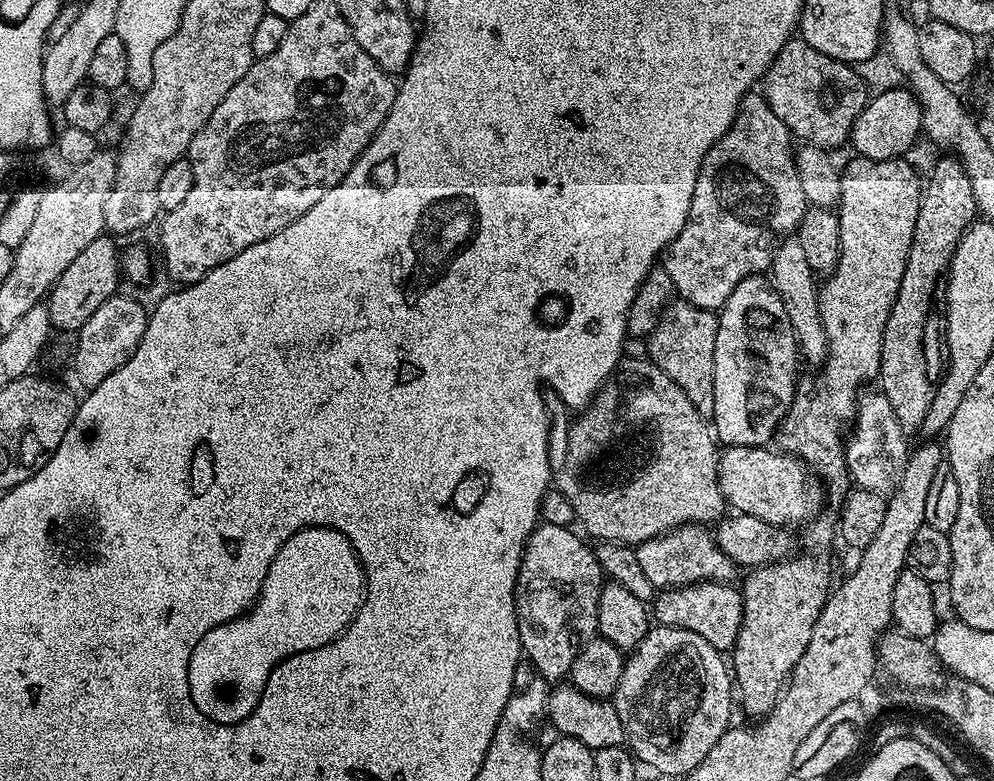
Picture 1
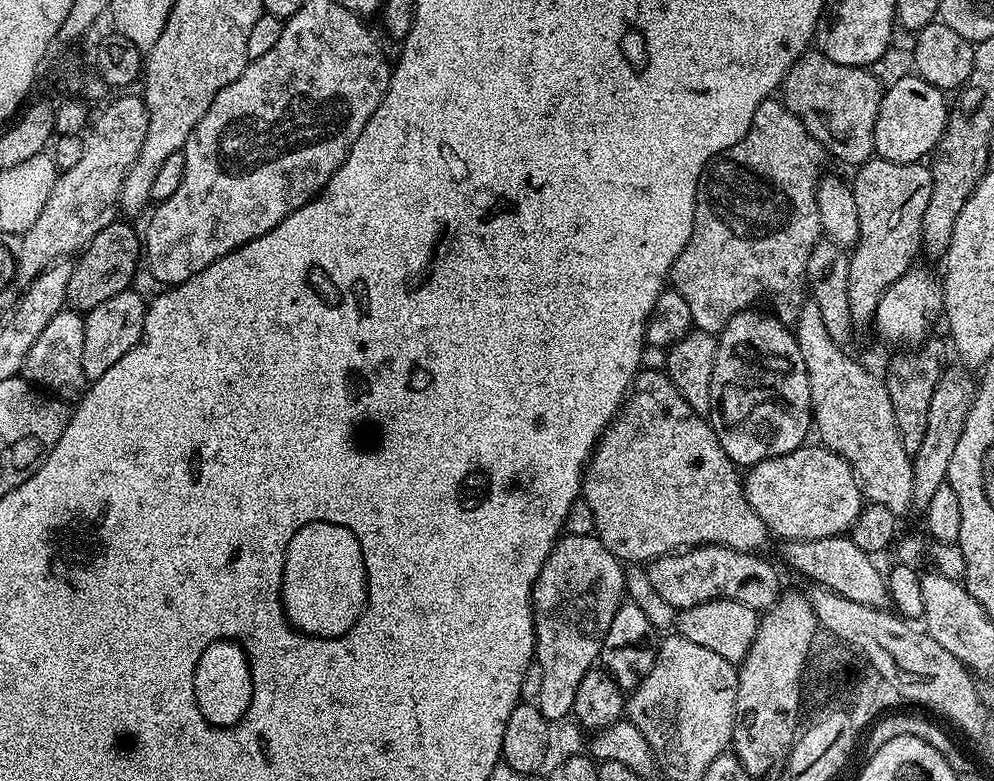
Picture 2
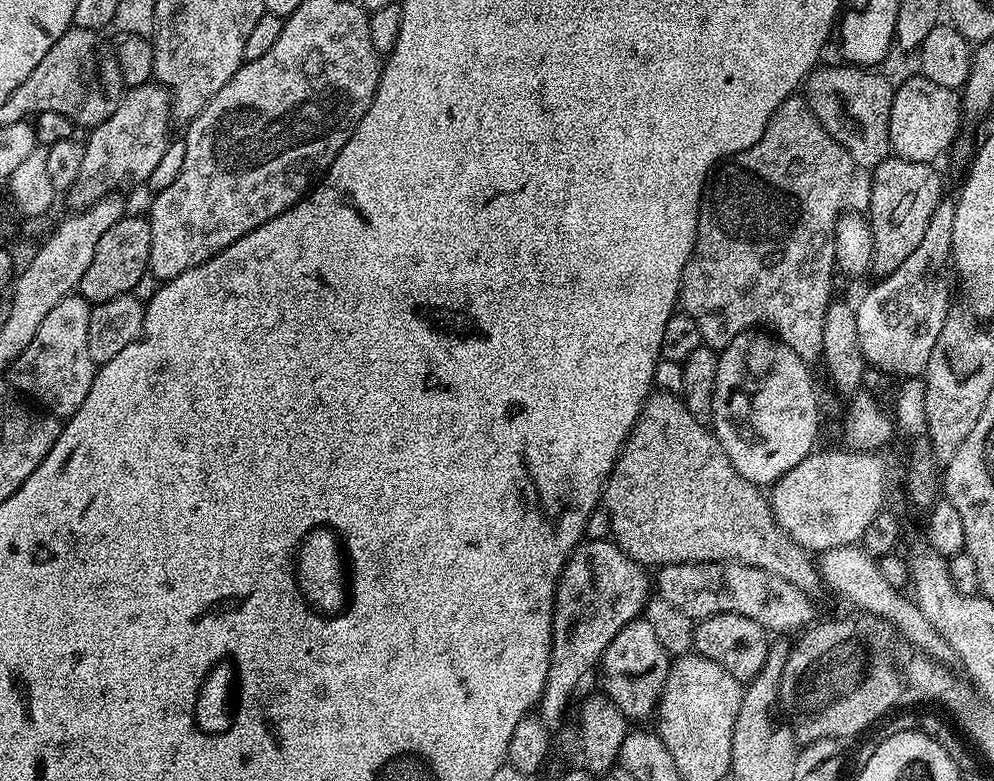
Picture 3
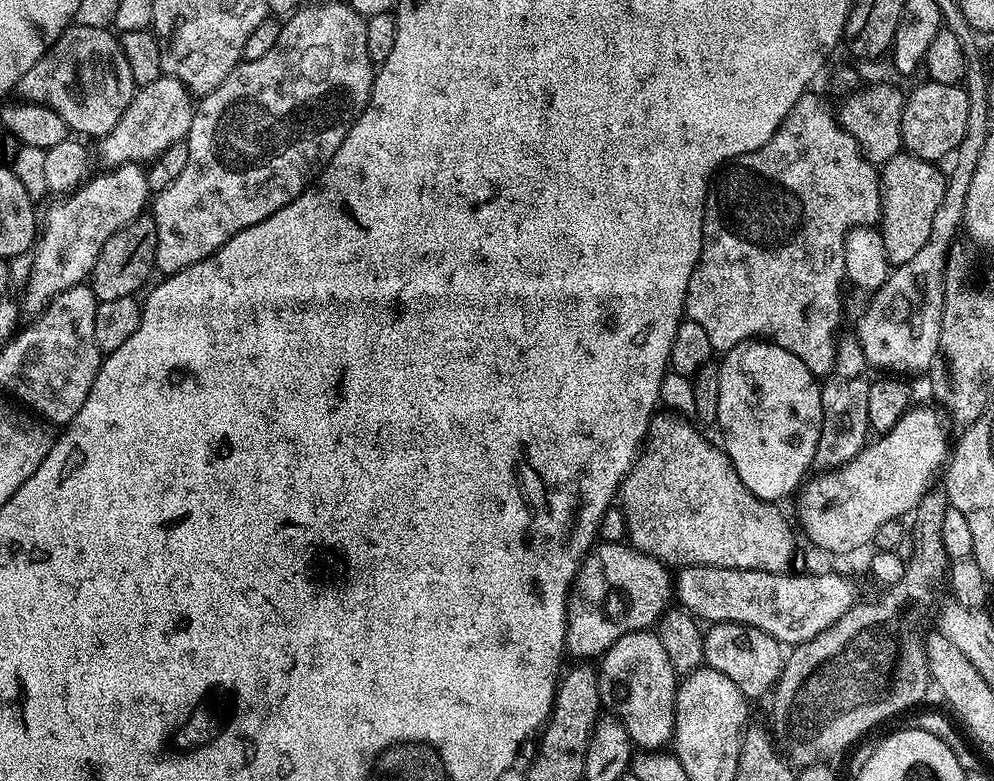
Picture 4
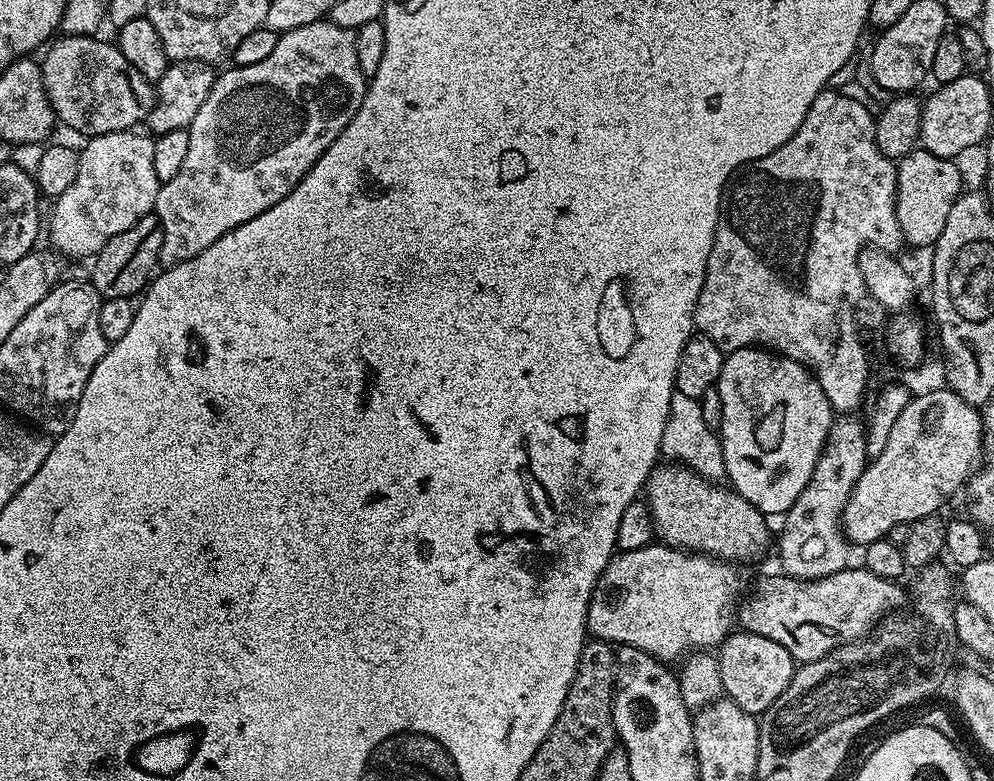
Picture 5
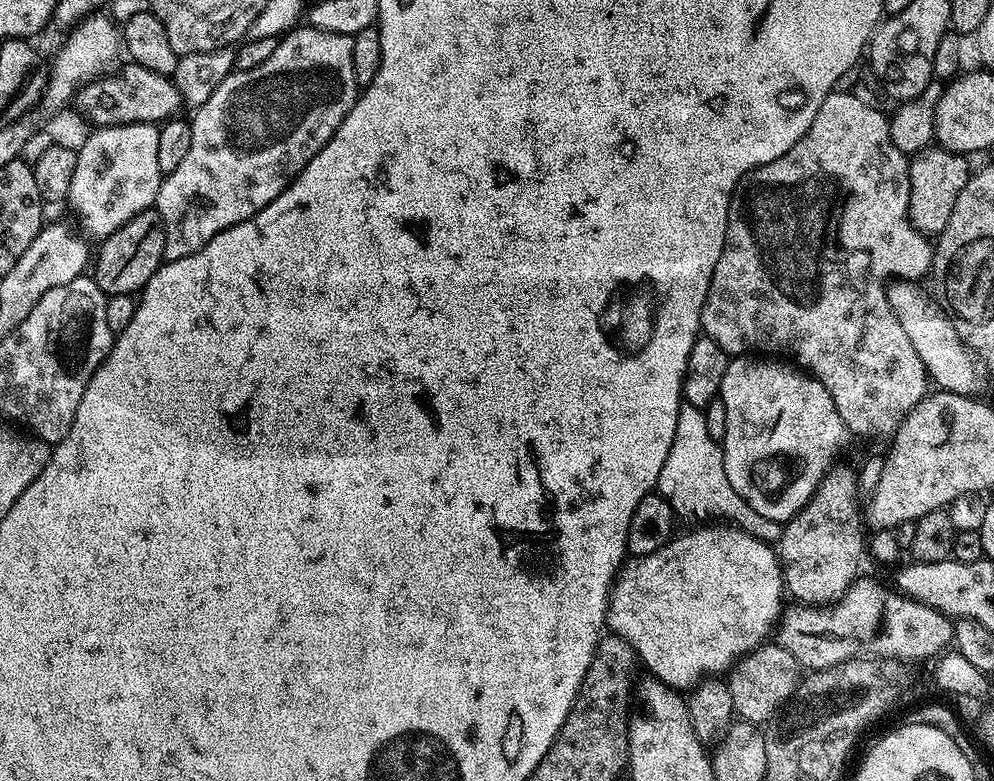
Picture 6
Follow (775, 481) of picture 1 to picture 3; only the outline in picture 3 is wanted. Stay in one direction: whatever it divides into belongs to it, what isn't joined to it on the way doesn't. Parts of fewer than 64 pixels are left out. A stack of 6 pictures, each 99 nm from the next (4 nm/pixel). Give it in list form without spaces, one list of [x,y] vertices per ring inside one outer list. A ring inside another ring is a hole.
[[[832,448],[829,452],[812,451],[794,466],[794,470],[786,470],[786,474],[782,474],[782,478],[770,488],[772,513],[778,526],[782,526],[787,536],[809,554],[834,550],[838,546],[859,545],[862,534],[866,534],[866,526],[870,526],[870,521],[886,508],[884,495],[888,492],[888,464],[880,457],[883,455],[879,451],[858,452],[840,448]]]

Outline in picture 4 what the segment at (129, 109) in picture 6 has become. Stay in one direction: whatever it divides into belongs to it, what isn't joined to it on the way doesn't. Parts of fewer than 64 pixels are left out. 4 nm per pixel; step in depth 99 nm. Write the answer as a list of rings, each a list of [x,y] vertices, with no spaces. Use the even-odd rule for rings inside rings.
[[[73,23],[67,30],[48,47],[46,54],[22,74],[18,85],[25,101],[34,104],[45,104],[73,133],[84,136],[96,136],[102,138],[118,126],[118,120],[122,114],[126,114],[126,108],[130,106],[132,95],[136,92],[137,85],[134,82],[134,74],[130,74],[130,62],[126,62],[126,54],[122,50],[119,39],[108,28],[95,28],[94,26],[82,26]]]

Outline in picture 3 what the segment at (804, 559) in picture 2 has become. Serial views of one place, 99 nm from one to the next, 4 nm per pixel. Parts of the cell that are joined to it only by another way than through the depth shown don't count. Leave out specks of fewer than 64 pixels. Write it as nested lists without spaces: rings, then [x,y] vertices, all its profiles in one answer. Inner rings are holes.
[[[851,544],[850,546],[838,546],[834,550],[826,550],[819,553],[818,571],[826,589],[837,592],[848,604],[853,604],[853,609],[869,616],[877,616],[885,625],[897,628],[910,643],[917,653],[929,656],[930,659],[942,664],[951,665],[954,657],[950,646],[930,621],[926,614],[922,614],[920,607],[916,605],[911,595],[905,594],[901,589],[890,586],[882,574],[879,563],[864,551],[863,547]]]

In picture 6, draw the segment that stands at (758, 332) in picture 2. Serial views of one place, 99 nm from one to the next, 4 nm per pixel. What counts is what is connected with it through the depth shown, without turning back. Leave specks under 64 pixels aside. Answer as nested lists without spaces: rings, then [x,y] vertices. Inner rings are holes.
[[[745,354],[729,359],[726,374],[722,374],[718,399],[726,406],[726,434],[722,447],[731,486],[763,517],[781,522],[792,520],[833,470],[844,443],[850,440],[848,427],[838,418],[838,406],[834,406],[830,390],[783,359]]]

